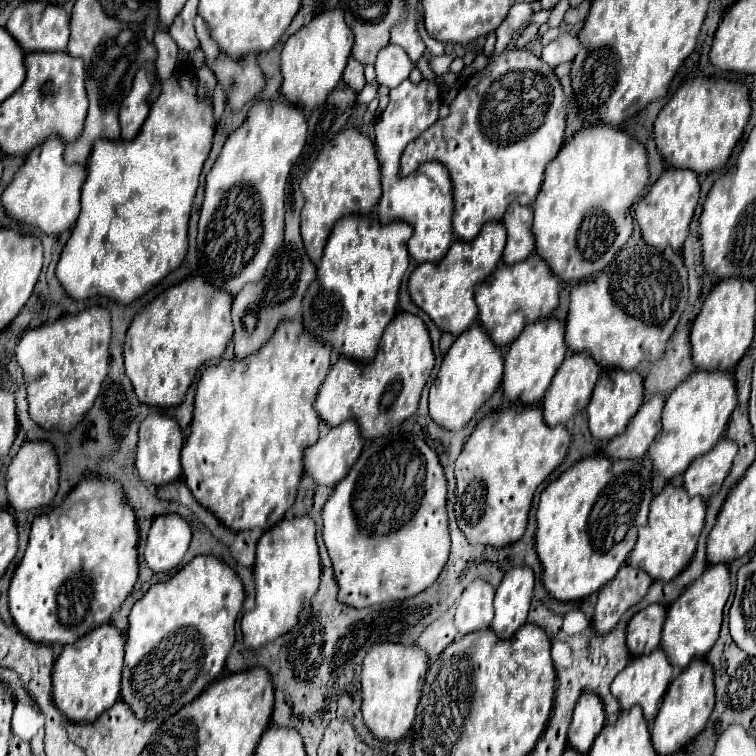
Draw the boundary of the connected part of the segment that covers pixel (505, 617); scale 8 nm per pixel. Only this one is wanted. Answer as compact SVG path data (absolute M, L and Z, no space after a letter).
M511 568L495 592L495 618L491 630L501 638L511 638L527 620L533 596L533 570Z

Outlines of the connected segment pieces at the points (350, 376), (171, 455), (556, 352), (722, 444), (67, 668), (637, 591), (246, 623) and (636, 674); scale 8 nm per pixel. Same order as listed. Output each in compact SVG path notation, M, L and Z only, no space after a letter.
M399 314L385 328L379 352L371 362L355 362L339 358L331 366L315 400L315 410L323 422L337 426L345 420L355 420L359 434L365 440L385 436L393 426L401 424L417 412L419 398L435 364L429 332L421 318Z
M149 414L139 430L139 446L137 446L137 474L141 480L155 484L155 486L165 486L177 478L181 478L181 448L183 448L183 434L179 424L163 414Z
M547 318L535 324L527 324L527 328L521 332L519 340L515 340L509 346L509 352L505 354L505 374L503 374L503 396L511 404L525 404L525 406L537 406L545 390L549 388L557 368L561 366L567 346L565 346L565 324Z
M721 438L711 452L701 456L699 460L693 460L693 464L687 468L687 472L683 474L685 490L691 496L701 496L705 500L717 494L725 476L729 474L735 454L737 444L733 440Z
M101 624L93 628L83 640L67 644L53 666L53 702L71 722L93 722L97 720L115 700L119 700L121 690L121 668L123 668L123 648L125 636L113 624Z
M625 564L617 572L615 580L605 584L605 588L599 592L599 600L595 604L595 614L593 614L595 632L597 634L611 632L611 628L615 628L619 618L631 606L641 602L651 582L653 580L647 576L647 572Z
M309 516L285 518L275 528L267 530L257 542L257 560L253 566L257 604L253 610L245 612L241 620L247 648L259 648L291 632L291 628L295 628L299 622L305 602L313 600L317 594L321 580L321 560L315 532L315 522Z
M657 648L655 652L651 652L647 656L633 658L631 664L623 672L619 672L619 676L615 676L615 680L611 684L611 692L619 700L623 710L629 710L631 706L639 704L643 708L645 720L653 720L659 712L661 698L663 698L665 690L669 688L671 678L673 678L673 668L669 664L667 656L663 656L663 648Z

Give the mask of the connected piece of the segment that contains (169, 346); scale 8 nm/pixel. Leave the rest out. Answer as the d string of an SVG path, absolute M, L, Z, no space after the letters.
M193 276L181 284L159 294L151 304L147 304L131 322L125 338L125 370L135 388L137 398L149 406L179 406L197 376L197 370L207 360L221 358L227 342L233 336L231 320L233 298L227 292L211 292L211 286L201 278Z

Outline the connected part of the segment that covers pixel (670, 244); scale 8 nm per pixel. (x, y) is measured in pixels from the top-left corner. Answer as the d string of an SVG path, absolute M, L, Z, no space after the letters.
M665 170L645 194L645 202L637 202L635 218L643 240L653 248L681 250L689 234L689 224L699 200L699 180L691 170Z

